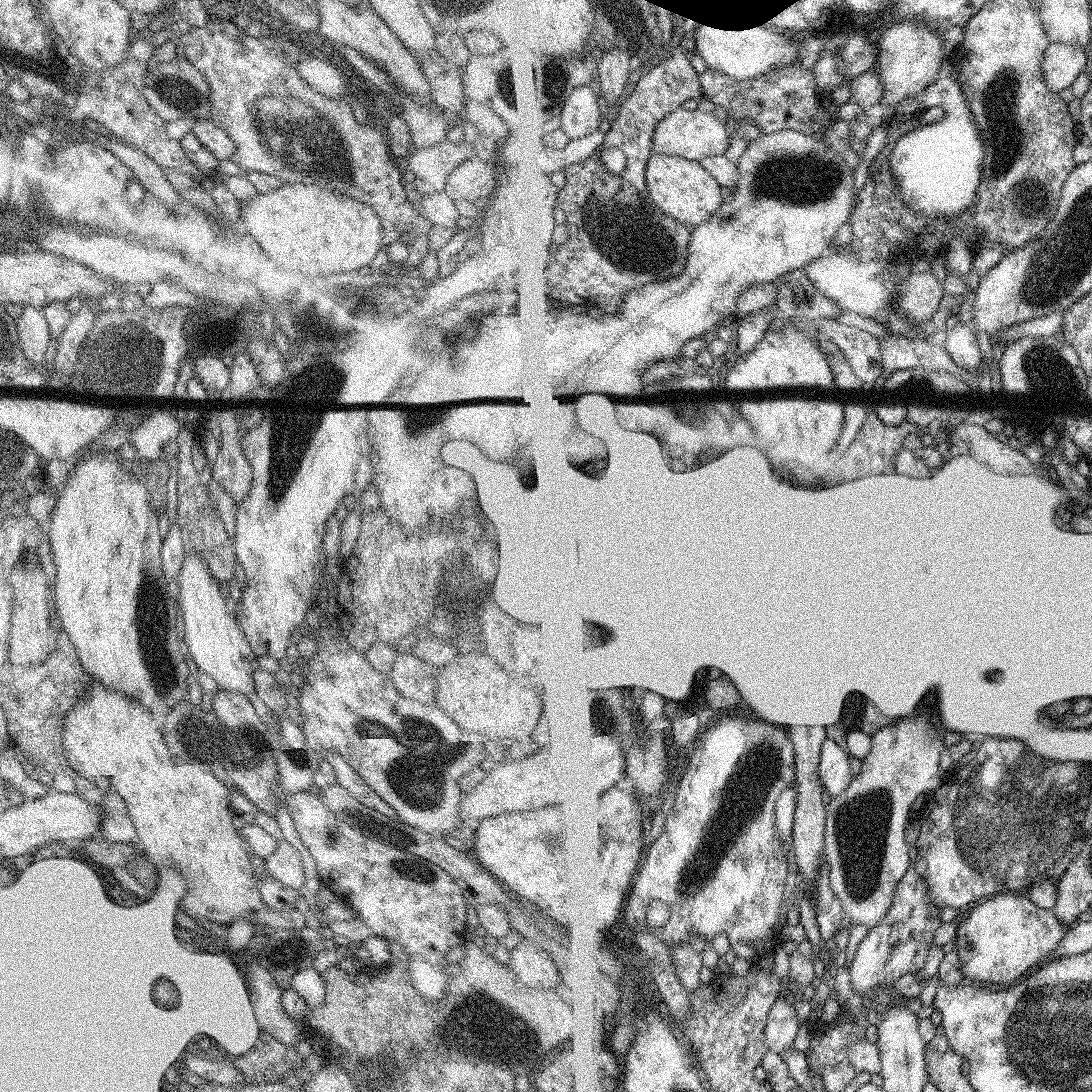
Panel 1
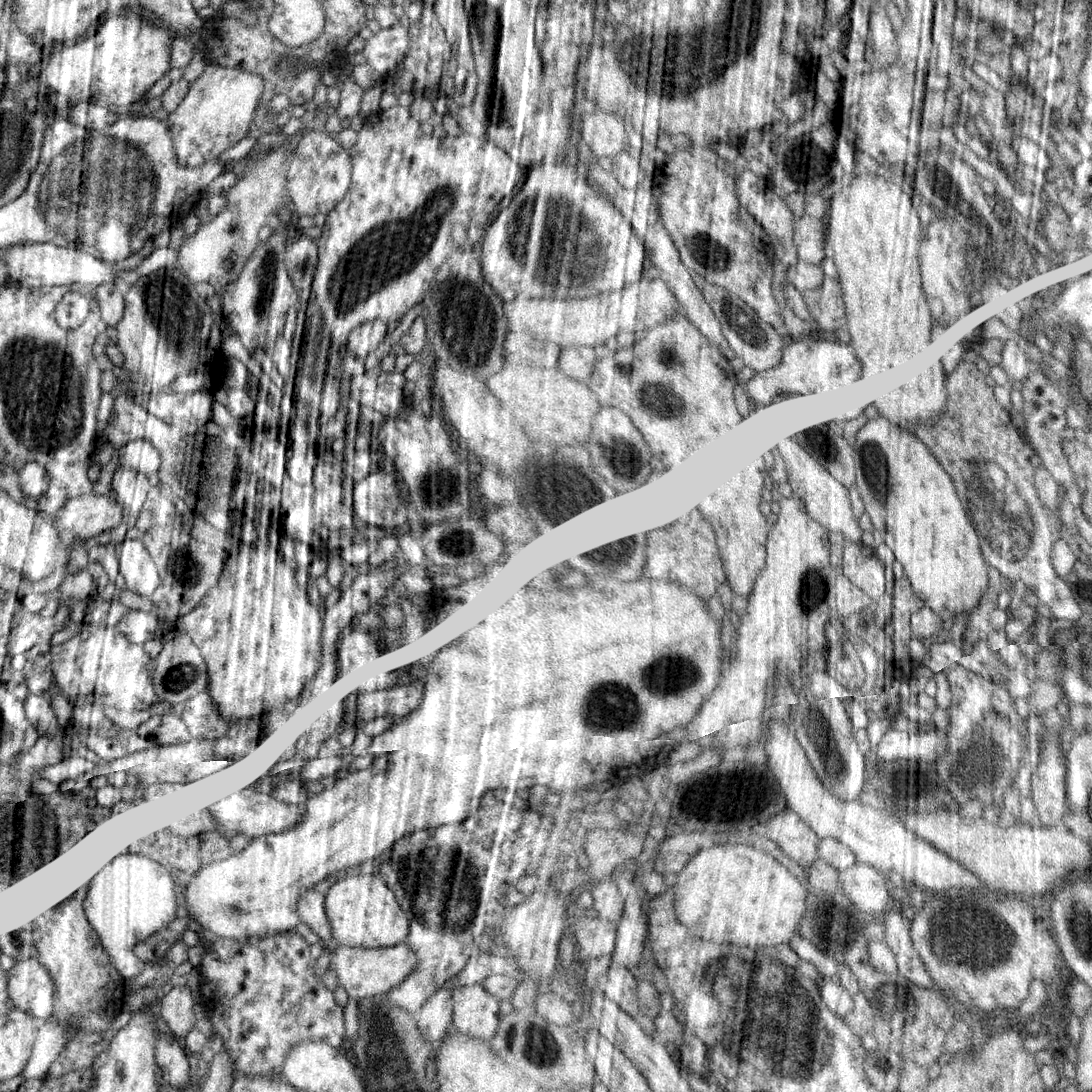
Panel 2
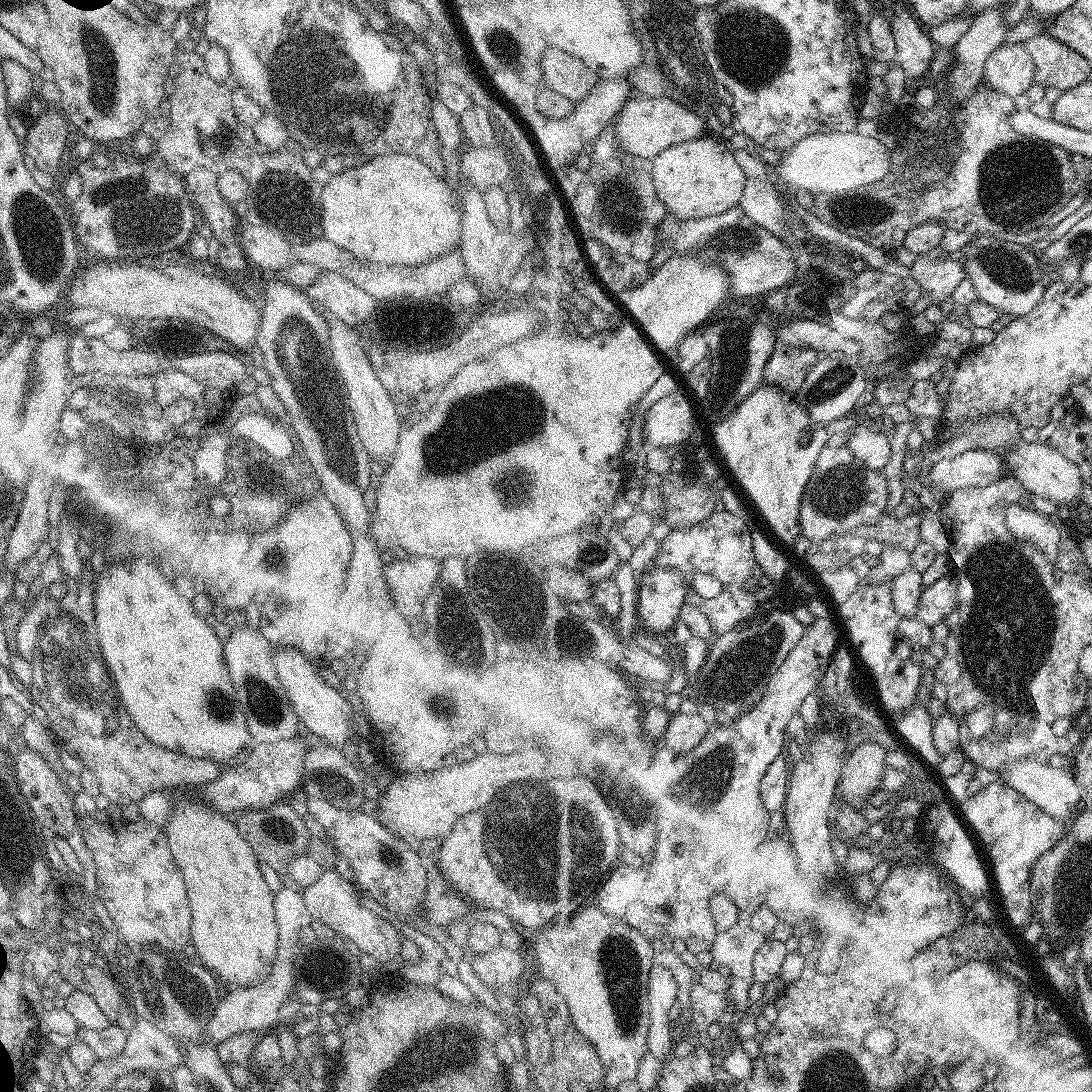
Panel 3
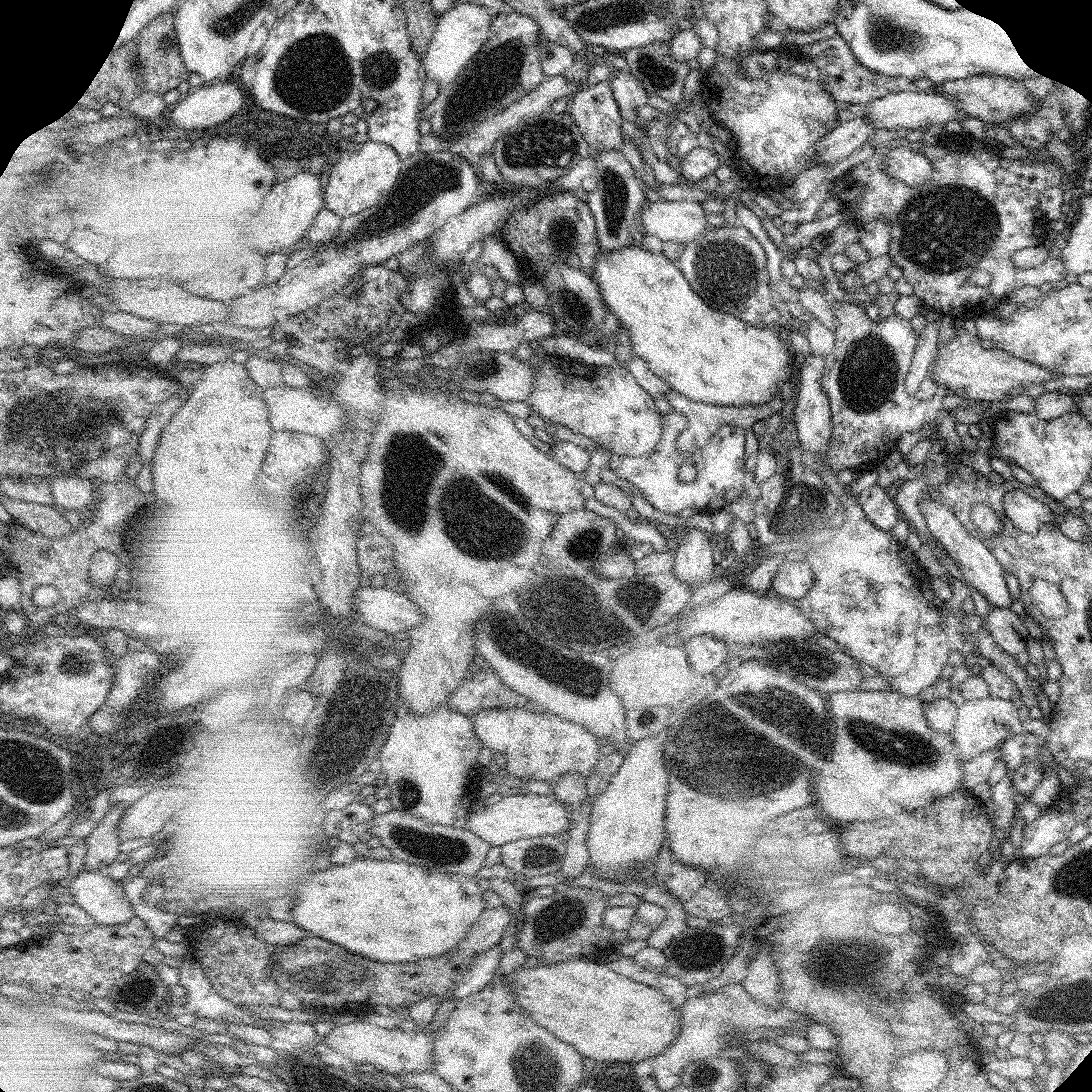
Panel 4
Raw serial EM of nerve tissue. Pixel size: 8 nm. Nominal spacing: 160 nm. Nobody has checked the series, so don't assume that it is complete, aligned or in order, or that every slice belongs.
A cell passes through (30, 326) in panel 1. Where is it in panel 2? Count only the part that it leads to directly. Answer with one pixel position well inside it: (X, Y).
(1083, 765)

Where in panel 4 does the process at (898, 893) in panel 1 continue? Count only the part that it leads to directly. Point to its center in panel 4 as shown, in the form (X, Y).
(1058, 453)

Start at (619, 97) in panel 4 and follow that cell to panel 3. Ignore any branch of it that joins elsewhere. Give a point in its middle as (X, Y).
(942, 277)

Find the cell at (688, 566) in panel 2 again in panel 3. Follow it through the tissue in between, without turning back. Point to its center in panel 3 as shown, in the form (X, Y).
(409, 581)

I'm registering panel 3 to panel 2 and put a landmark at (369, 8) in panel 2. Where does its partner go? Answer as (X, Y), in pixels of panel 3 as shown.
(759, 1051)

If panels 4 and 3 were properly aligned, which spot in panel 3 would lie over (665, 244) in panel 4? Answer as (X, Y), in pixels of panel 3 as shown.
(826, 440)

